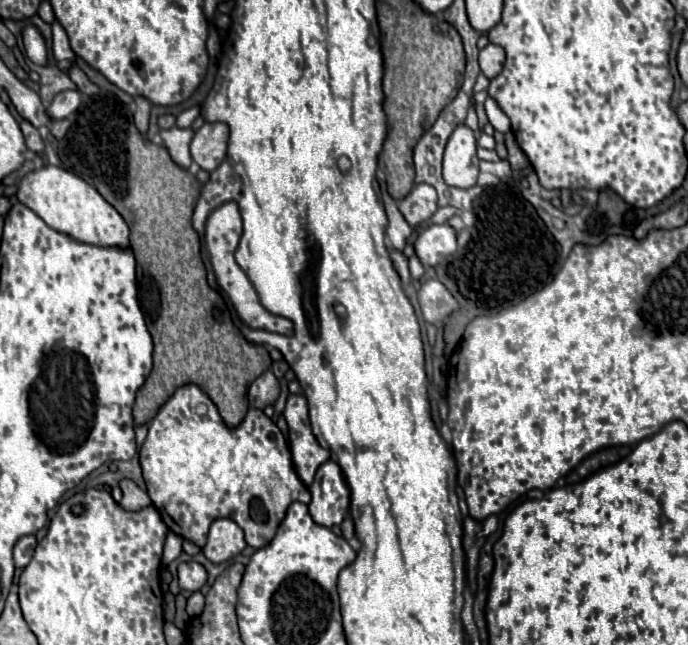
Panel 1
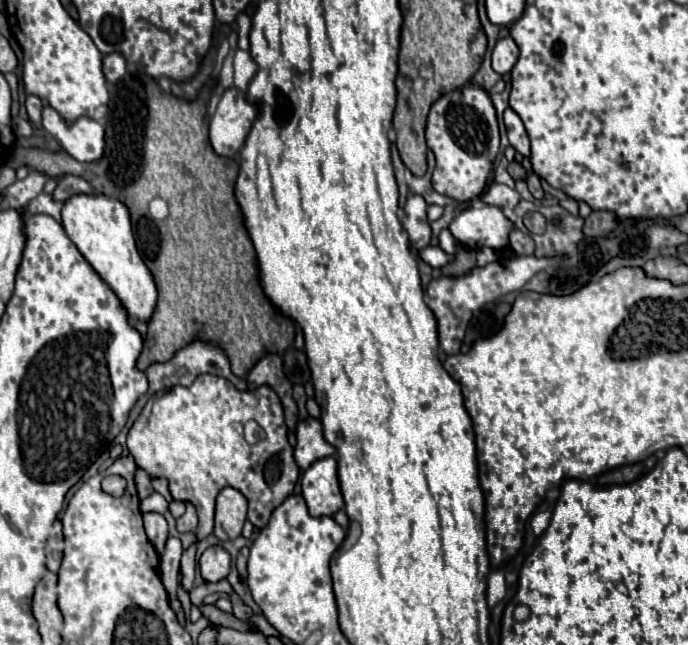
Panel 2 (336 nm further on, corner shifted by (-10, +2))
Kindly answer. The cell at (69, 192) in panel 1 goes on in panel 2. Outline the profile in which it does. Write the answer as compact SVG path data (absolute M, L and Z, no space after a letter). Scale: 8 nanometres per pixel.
M78 194L66 200L62 208L62 224L68 238L74 242L84 260L94 268L94 272L108 284L108 288L118 296L122 308L126 308L128 318L148 322L156 306L156 284L152 272L140 258L132 234L128 208L102 194L86 196Z

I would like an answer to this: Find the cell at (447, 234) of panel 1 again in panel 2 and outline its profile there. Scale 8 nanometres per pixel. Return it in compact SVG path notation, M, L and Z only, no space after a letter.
M490 204L482 208L466 208L450 224L454 238L474 250L482 246L492 250L508 248L508 234L514 228L516 224L504 216L502 208Z

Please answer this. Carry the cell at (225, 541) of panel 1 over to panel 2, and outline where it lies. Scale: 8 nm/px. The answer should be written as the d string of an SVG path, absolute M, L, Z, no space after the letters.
M222 488L216 498L216 526L214 536L218 540L234 540L240 536L246 520L246 498L236 488Z

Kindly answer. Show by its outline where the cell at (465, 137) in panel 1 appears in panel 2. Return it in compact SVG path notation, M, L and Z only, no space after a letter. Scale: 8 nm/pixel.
M472 82L442 94L428 114L426 144L436 156L436 168L432 174L432 186L436 192L450 196L456 202L468 202L482 196L488 186L492 162L500 150L498 118L490 94Z

